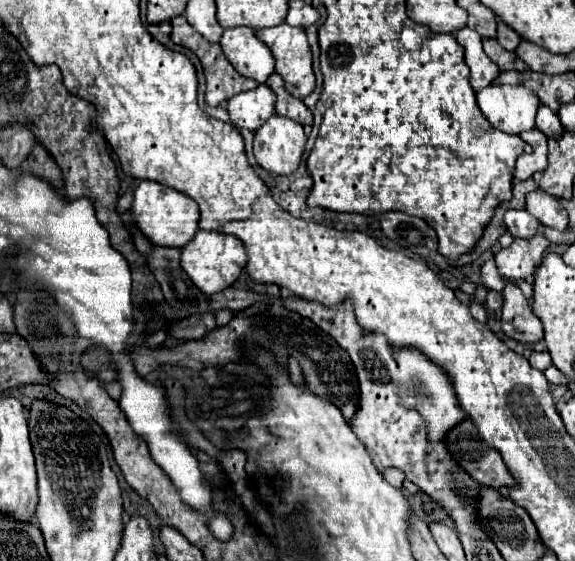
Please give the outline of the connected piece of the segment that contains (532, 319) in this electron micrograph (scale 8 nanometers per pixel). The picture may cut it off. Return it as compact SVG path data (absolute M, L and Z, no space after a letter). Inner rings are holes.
M507 284L503 290L503 332L521 342L523 346L535 346L543 340L543 326L531 312L529 302L515 284Z

